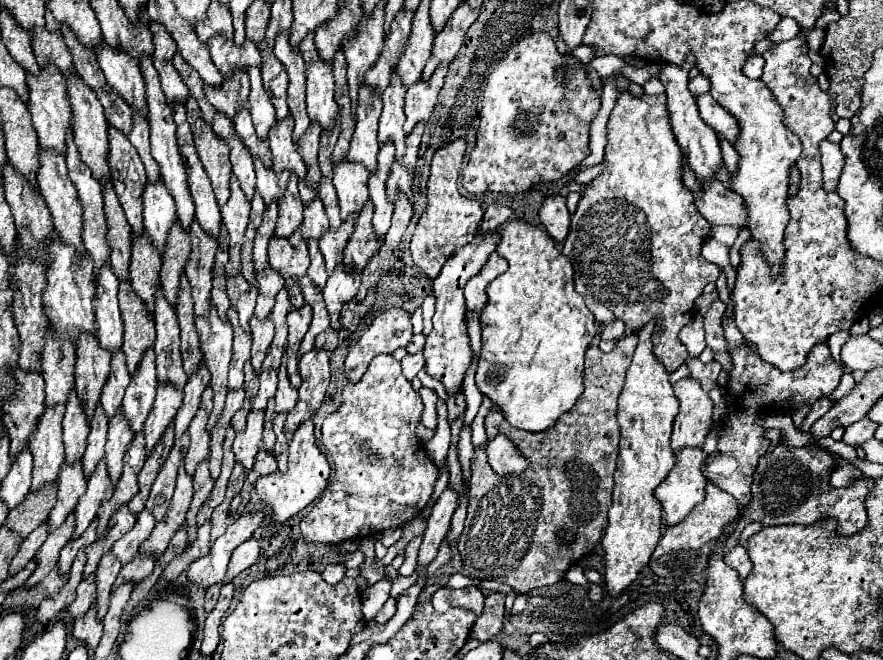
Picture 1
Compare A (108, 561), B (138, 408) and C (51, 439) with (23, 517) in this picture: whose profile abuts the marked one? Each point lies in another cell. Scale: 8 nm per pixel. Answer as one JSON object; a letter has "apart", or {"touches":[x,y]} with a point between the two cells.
{"A":"apart","B":"apart","C":{"touches":[44,486]}}

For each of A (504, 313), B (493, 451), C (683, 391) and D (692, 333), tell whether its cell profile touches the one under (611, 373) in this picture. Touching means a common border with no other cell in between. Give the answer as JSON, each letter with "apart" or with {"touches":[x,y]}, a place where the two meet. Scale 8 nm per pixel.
{"A":{"touches":[559,416]},"B":{"touches":[514,446]},"C":"apart","D":"apart"}

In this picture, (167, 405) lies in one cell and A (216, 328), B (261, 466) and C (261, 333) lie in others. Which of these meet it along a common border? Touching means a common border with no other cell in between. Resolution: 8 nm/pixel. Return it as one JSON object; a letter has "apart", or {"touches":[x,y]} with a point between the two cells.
{"A":"apart","B":"apart","C":"apart"}

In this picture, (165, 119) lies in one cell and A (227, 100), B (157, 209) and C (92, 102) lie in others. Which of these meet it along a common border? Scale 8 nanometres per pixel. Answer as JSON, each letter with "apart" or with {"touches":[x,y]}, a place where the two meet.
{"A":"apart","B":{"touches":[171,195]},"C":"apart"}

